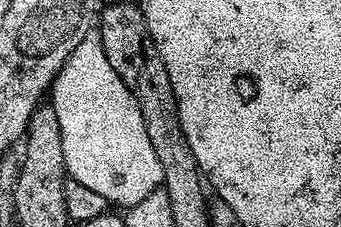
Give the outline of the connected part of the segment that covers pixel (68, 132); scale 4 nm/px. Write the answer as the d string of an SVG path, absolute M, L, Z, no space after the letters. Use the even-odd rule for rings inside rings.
M98 32L87 34L85 40L81 40L81 44L77 44L77 48L73 48L73 52L69 52L69 60L65 60L61 72L55 78L55 83L51 85L49 104L57 112L57 124L61 124L61 148L65 156L65 166L70 181L85 184L85 188L89 188L90 191L103 196L112 207L121 206L121 208L139 204L145 196L162 187L161 160L157 160L157 152L153 152L153 144L149 141L149 132L145 128L145 116L141 116L141 108L137 108L137 100L133 96L133 92L129 92L129 88L125 88L121 76L117 76L117 72L113 72L113 64L109 64L109 56L105 56L105 48L101 44L101 36Z

